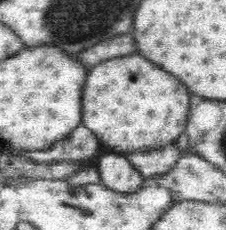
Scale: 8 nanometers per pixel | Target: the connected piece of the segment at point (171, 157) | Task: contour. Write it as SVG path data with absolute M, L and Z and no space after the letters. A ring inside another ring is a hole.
M168 145L157 151L127 153L125 157L144 179L149 179L167 174L181 155L176 145Z

